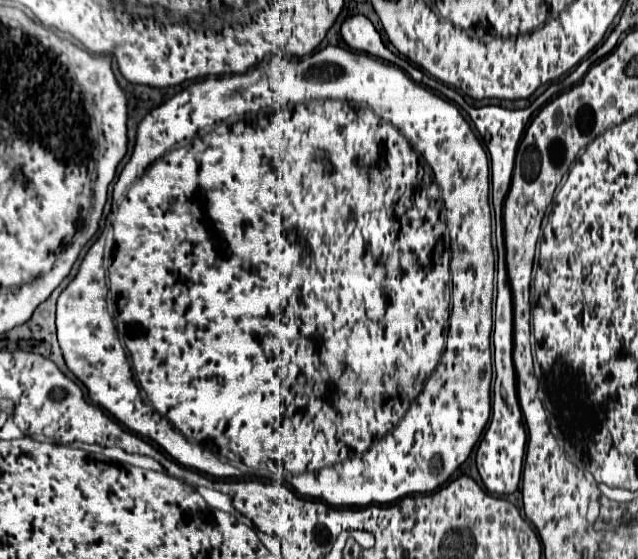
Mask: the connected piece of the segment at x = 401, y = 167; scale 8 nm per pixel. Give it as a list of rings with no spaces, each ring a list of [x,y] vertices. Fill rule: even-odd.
[[[327,45],[325,49],[321,49],[321,51],[317,51],[317,53],[309,55],[309,57],[307,55],[305,57],[273,55],[271,61],[267,61],[265,65],[257,65],[257,67],[253,67],[247,73],[207,77],[202,81],[190,84],[187,89],[183,89],[181,93],[173,95],[169,101],[165,101],[163,105],[159,105],[157,109],[147,113],[143,117],[143,121],[139,123],[139,127],[137,127],[137,143],[135,143],[135,149],[133,149],[133,155],[131,155],[129,163],[123,167],[123,171],[121,171],[121,175],[117,179],[117,190],[113,190],[112,196],[112,203],[115,204],[112,204],[112,213],[109,214],[106,220],[106,223],[108,222],[111,225],[110,231],[108,231],[109,242],[106,243],[108,245],[106,247],[109,247],[109,253],[112,253],[113,256],[112,263],[107,271],[107,277],[105,277],[105,269],[103,269],[105,235],[101,235],[91,245],[91,249],[87,251],[87,255],[85,255],[85,259],[83,259],[75,279],[63,289],[63,293],[57,299],[57,337],[59,337],[59,345],[63,349],[63,357],[65,357],[65,363],[67,363],[69,371],[87,387],[89,399],[93,401],[93,405],[103,407],[105,411],[109,411],[129,431],[133,431],[133,433],[137,433],[137,435],[157,443],[177,463],[185,465],[189,469],[199,469],[199,471],[203,471],[207,475],[213,475],[213,477],[219,477],[219,479],[243,477],[243,471],[239,471],[239,467],[245,465],[245,469],[269,471],[267,473],[269,479],[285,481],[299,495],[323,499],[325,503],[329,503],[333,507],[367,507],[367,505],[371,504],[385,505],[393,503],[393,501],[397,501],[397,499],[401,499],[405,495],[431,493],[431,491],[439,489],[451,477],[451,473],[469,457],[473,445],[479,441],[479,437],[481,437],[481,433],[483,433],[483,429],[485,429],[485,425],[488,424],[491,416],[490,389],[493,367],[490,345],[493,328],[494,279],[495,272],[497,272],[495,268],[497,266],[498,253],[496,244],[492,244],[493,247],[491,247],[491,228],[492,235],[495,235],[496,229],[495,206],[493,206],[493,200],[490,198],[492,196],[491,159],[485,143],[482,144],[475,137],[475,133],[471,131],[469,123],[459,113],[457,106],[451,103],[451,101],[433,91],[429,91],[427,87],[415,83],[397,65],[384,63],[378,58],[371,57],[371,55],[355,53],[351,49],[343,49],[343,47],[335,47],[335,45]],[[327,97],[337,97],[337,99],[345,99],[345,101],[353,101],[353,103],[333,103],[333,105],[317,105],[317,107],[305,107],[305,103],[303,103],[303,101],[309,101],[309,99],[327,99]],[[443,219],[445,219],[445,227],[443,227],[443,235],[445,237],[441,235],[441,249],[439,249],[437,225],[443,225]]]

